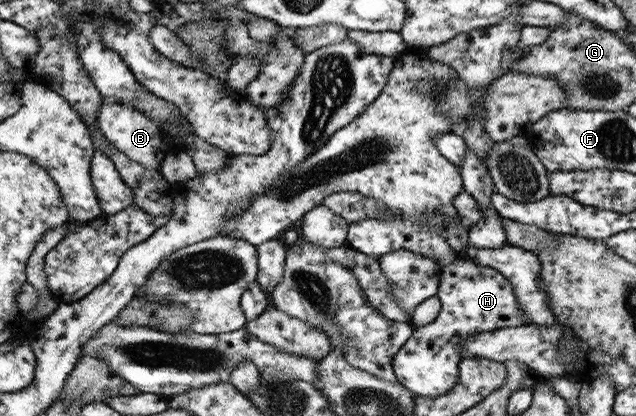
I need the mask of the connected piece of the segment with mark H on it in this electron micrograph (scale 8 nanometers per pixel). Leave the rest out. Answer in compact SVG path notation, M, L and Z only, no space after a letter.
M459 255L452 264L441 269L439 289L435 294L441 300L441 311L430 324L414 327L410 338L391 360L397 382L414 396L426 398L444 396L454 390L462 360L461 342L471 334L527 324L512 283L495 268L476 264L469 256Z

